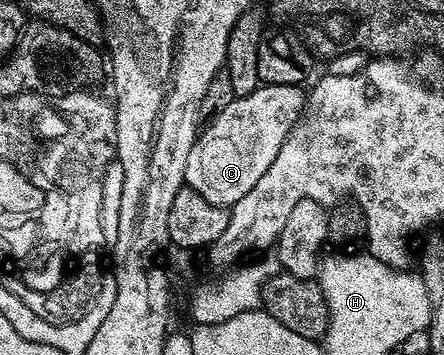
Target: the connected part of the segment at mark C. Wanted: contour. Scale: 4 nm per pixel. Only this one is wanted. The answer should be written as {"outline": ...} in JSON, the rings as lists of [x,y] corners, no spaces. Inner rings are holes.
{"outline":[[[259,85],[249,95],[230,98],[225,108],[212,116],[209,128],[202,130],[199,137],[191,145],[191,153],[187,153],[187,169],[185,170],[185,186],[190,187],[203,201],[215,207],[232,209],[251,189],[255,189],[255,181],[271,169],[271,161],[283,149],[287,137],[297,126],[307,111],[307,95],[300,86],[291,85]]]}

